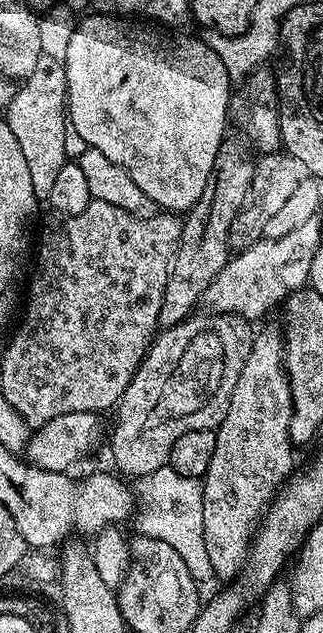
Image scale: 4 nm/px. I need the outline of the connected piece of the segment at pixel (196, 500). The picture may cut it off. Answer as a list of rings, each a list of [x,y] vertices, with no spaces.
[[[165,466],[138,478],[133,490],[138,502],[143,503],[143,509],[138,508],[133,517],[137,529],[135,531],[140,536],[161,539],[163,543],[169,543],[174,547],[179,555],[183,556],[192,577],[199,583],[212,579],[214,572],[203,539],[201,481],[195,477],[179,475],[173,468]]]

